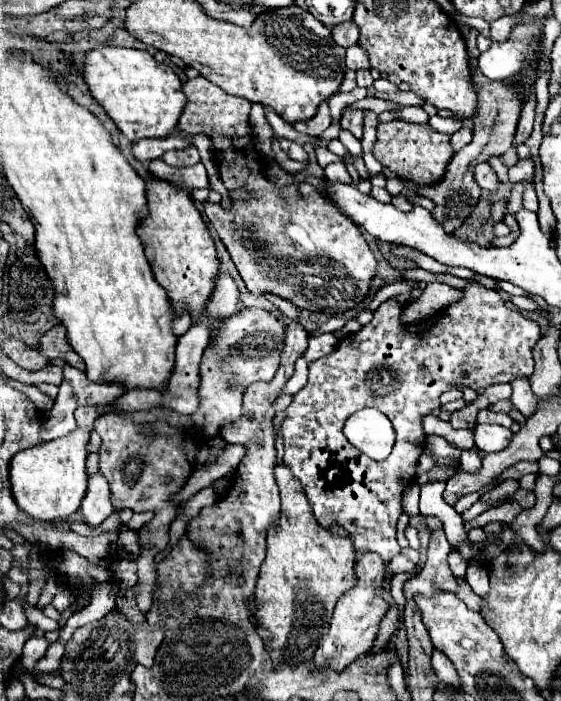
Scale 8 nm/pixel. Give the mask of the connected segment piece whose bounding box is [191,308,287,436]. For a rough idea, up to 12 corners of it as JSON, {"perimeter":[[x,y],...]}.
{"perimeter":[[237,310],[203,354],[197,434],[241,416],[243,392],[273,380],[287,324]]}

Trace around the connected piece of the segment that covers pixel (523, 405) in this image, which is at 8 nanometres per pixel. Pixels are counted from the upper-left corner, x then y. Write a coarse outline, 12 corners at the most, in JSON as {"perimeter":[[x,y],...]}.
{"perimeter":[[527,378],[511,382],[513,406],[527,418],[535,412],[535,394]]}

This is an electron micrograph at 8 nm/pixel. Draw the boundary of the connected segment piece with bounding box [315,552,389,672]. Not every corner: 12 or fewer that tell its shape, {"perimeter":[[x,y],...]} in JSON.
{"perimeter":[[361,554],[335,606],[317,668],[345,670],[373,648],[389,610],[387,562]]}

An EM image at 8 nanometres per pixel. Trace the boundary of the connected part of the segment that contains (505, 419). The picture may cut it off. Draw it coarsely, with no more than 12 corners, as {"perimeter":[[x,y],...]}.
{"perimeter":[[490,408],[480,411],[480,423],[510,428],[514,420]]}

